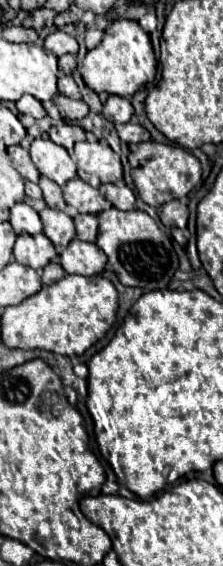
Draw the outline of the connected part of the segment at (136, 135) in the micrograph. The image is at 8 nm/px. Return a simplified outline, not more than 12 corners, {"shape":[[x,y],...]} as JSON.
{"shape":[[136,122],[118,126],[126,144],[150,140],[150,132]]}

